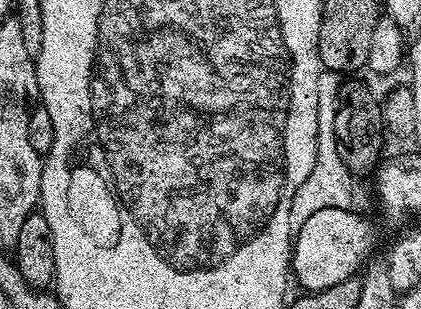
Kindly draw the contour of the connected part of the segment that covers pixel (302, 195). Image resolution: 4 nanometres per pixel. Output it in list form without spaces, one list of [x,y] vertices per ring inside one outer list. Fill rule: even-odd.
[[[323,70],[317,80],[317,160],[313,164],[313,172],[309,172],[305,184],[297,188],[293,200],[289,204],[289,228],[292,232],[299,230],[313,212],[321,212],[321,208],[352,209],[351,201],[355,198],[353,176],[345,168],[341,156],[337,153],[337,140],[333,132],[333,116],[339,103],[340,75],[332,70]]]

